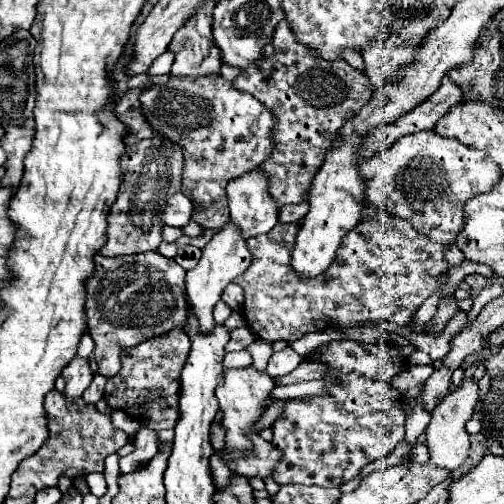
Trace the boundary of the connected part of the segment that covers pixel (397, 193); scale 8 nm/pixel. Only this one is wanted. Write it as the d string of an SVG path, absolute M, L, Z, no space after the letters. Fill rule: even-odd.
M418 131L404 135L390 149L362 161L360 177L364 179L364 193L370 201L396 217L412 221L432 241L454 243L460 225L464 225L464 201L492 191L502 171L480 149L466 147L460 141L440 137L432 131Z

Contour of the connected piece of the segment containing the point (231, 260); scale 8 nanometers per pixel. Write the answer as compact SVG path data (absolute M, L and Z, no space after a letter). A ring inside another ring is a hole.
M228 221L222 227L222 231L218 235L214 235L212 241L202 249L202 257L200 257L198 265L194 269L186 271L186 299L188 299L192 313L196 313L200 333L208 333L208 329L216 327L214 317L212 317L214 305L220 301L226 285L232 283L240 273L244 273L244 269L248 265L250 265L250 251L246 247L246 241L240 237L240 231L236 229L236 225L232 221Z

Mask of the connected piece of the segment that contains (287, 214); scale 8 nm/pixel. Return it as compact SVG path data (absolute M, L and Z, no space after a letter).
M302 201L298 205L284 205L278 213L278 219L282 223L300 223L306 213L308 213L308 201Z

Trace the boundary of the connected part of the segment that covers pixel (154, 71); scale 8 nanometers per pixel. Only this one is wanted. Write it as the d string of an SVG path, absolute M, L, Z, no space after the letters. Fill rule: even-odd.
M167 50L157 57L150 66L150 76L168 74L174 62L174 54Z

